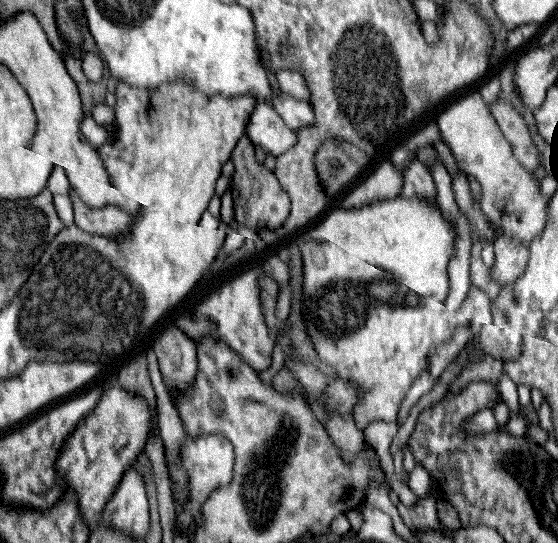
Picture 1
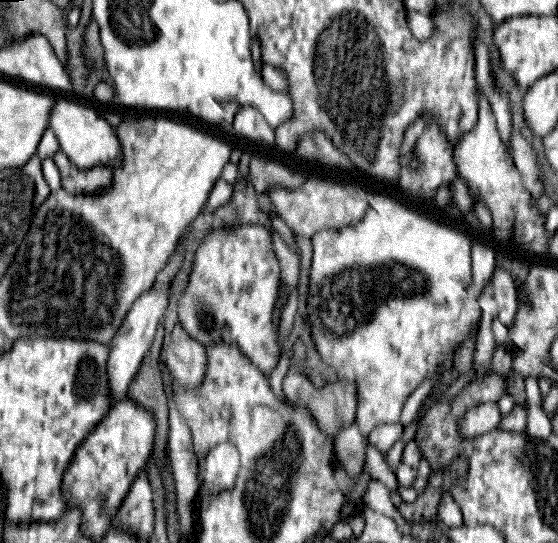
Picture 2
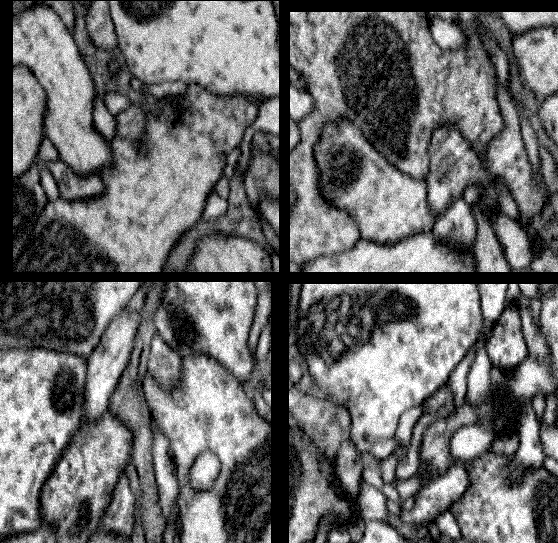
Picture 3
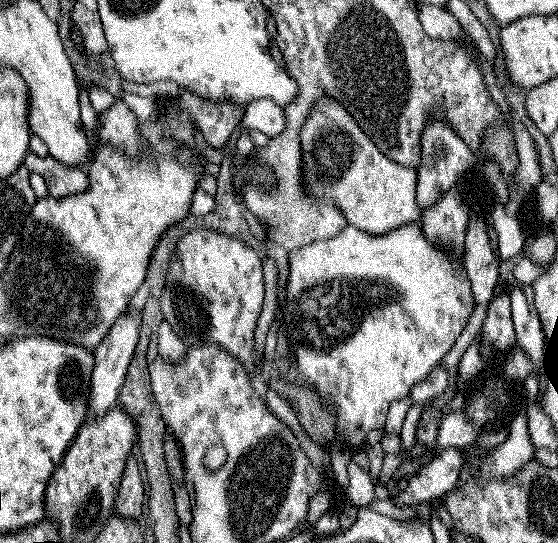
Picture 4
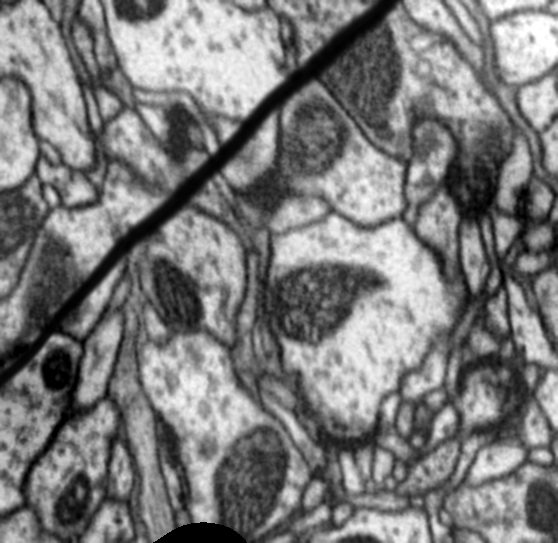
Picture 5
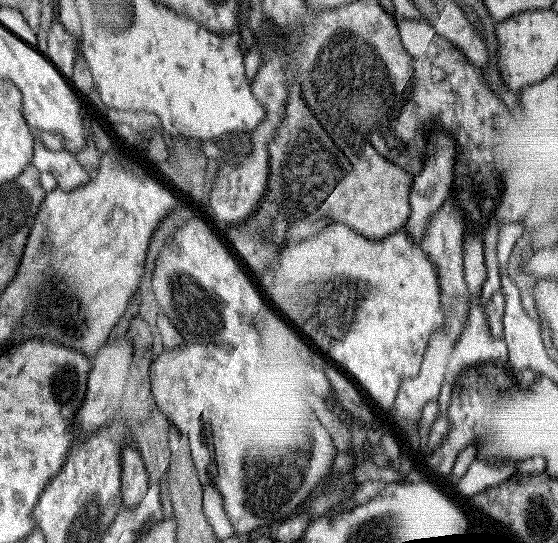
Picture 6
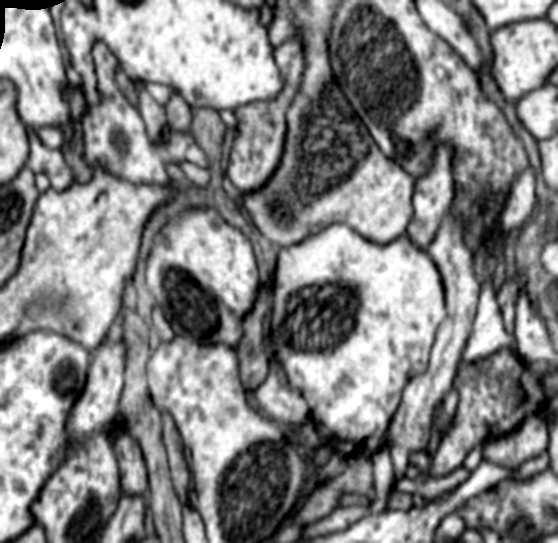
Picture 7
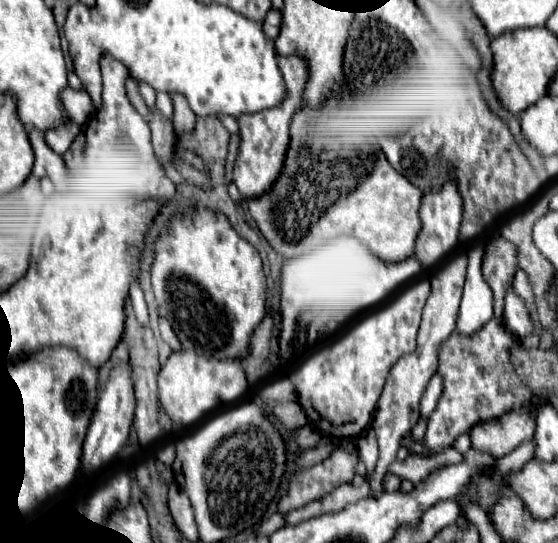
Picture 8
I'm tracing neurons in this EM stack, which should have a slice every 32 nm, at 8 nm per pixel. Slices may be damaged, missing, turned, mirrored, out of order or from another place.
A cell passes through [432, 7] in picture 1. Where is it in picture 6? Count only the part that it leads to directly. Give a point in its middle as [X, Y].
[404, 8]

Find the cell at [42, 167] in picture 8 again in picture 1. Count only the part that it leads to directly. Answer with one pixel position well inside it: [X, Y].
[110, 223]

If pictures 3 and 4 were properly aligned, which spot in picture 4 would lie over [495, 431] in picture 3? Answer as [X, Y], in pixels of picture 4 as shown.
[486, 419]

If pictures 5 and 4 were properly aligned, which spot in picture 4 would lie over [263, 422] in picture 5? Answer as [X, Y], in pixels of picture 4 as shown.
[272, 431]

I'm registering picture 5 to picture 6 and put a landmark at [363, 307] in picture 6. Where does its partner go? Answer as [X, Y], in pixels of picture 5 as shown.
[355, 297]

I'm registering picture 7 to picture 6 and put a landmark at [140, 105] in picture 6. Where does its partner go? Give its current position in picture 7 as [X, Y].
[162, 77]

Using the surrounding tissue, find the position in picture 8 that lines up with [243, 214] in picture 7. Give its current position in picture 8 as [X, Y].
[251, 227]

